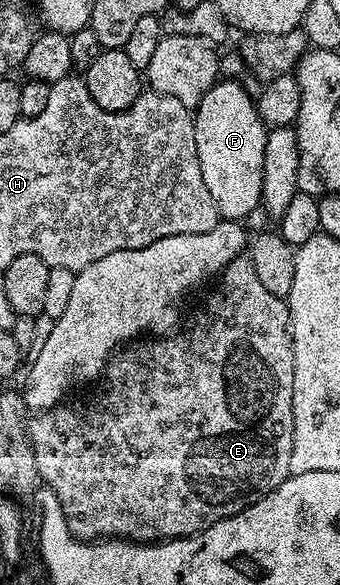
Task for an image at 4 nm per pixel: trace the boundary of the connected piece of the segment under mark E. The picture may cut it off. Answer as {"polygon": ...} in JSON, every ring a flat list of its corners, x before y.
{"polygon":[[245,253,236,255,220,272,217,281,217,288,206,297,201,312,194,317,193,324,185,332,182,330,172,337,149,337,144,341,134,341,120,348,110,358,99,383,101,392,93,407,76,411,73,407,58,405,50,411,34,414,28,420,29,444,35,453,37,478,55,493,67,525,77,539,124,539,139,544,186,539,188,535,199,535,211,525,237,515,244,507,257,503,289,478,293,448,293,336,289,325,289,304,285,299,275,297,275,293,267,293]]}

